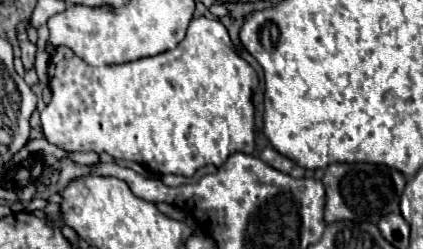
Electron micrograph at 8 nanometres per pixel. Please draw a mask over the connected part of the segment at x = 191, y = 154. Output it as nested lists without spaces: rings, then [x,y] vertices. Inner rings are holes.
[[[197,17],[191,21],[185,39],[173,49],[159,53],[155,57],[143,57],[137,61],[121,63],[121,65],[105,65],[105,67],[91,67],[83,59],[79,59],[69,47],[57,47],[49,59],[49,87],[53,93],[51,103],[41,111],[41,127],[45,133],[45,139],[53,145],[57,145],[63,151],[95,151],[95,153],[109,153],[115,159],[125,159],[125,161],[135,161],[145,167],[149,167],[157,175],[183,175],[183,177],[193,177],[193,173],[205,165],[217,165],[221,167],[223,161],[231,153],[253,153],[255,147],[255,123],[253,123],[253,89],[257,87],[257,75],[251,69],[251,65],[241,59],[233,49],[231,49],[231,39],[227,29],[217,21],[209,17]]]

